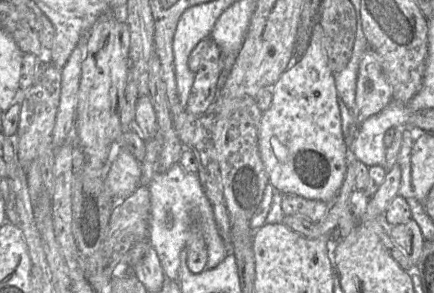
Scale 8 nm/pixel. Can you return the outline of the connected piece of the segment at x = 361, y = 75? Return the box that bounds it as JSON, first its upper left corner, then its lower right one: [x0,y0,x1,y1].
[344,47,392,148]

